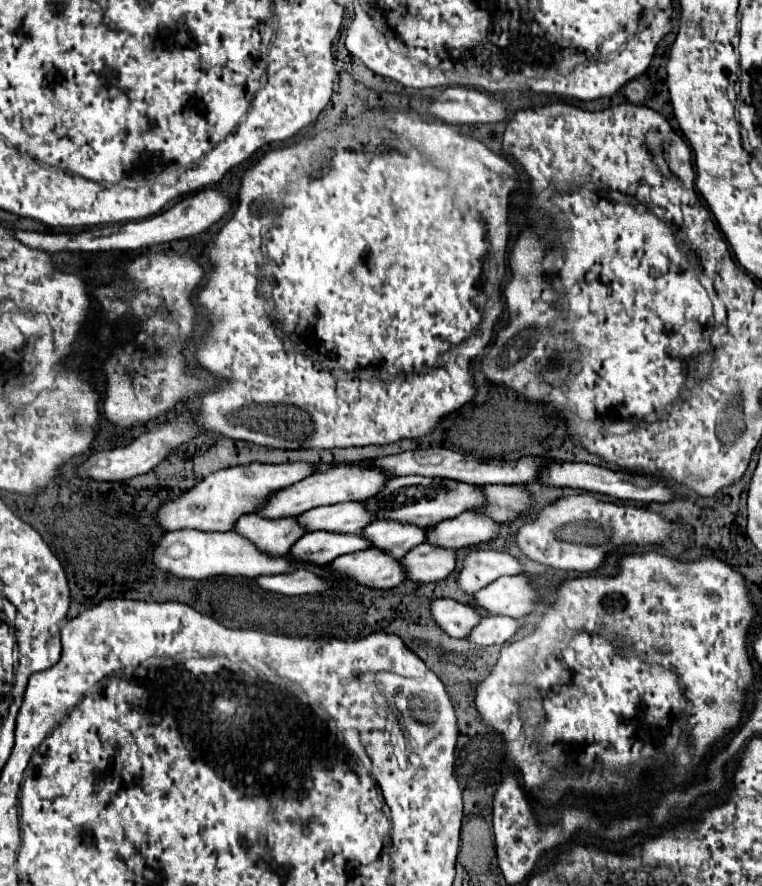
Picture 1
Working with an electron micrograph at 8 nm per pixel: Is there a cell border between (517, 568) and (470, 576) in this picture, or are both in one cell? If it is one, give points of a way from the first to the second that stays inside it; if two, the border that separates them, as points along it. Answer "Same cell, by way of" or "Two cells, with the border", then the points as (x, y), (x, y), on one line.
Same cell, by way of (475, 569)

